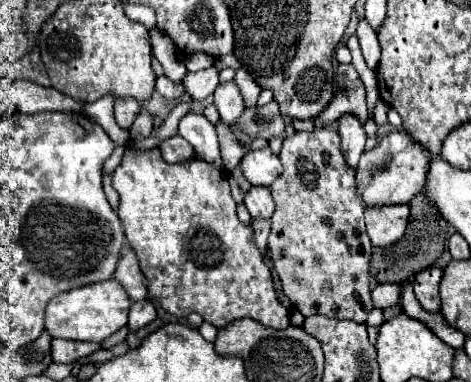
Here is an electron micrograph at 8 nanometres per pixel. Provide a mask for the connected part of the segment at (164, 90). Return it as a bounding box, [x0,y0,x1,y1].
[156,76,184,100]

